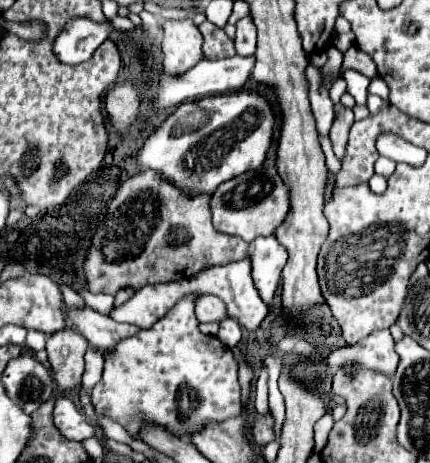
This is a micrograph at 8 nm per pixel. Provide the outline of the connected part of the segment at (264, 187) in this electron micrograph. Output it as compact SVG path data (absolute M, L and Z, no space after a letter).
M270 150L268 160L260 170L250 170L218 186L218 190L210 196L210 208L212 208L212 224L222 234L238 236L244 242L252 242L258 236L274 234L274 230L284 222L290 210L288 188L280 180L274 166L274 150Z

